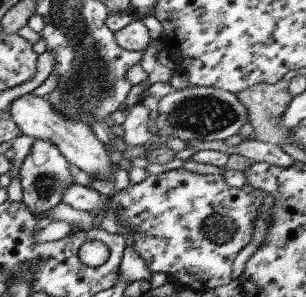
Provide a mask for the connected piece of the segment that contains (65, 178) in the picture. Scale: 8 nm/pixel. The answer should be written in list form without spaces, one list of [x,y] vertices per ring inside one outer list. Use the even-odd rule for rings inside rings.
[[[34,139],[27,156],[23,159],[19,167],[18,179],[23,191],[21,202],[27,210],[37,218],[37,215],[53,209],[61,201],[61,193],[73,185],[72,177],[69,172],[69,163],[61,155],[59,149],[53,143],[45,142],[41,139]]]

